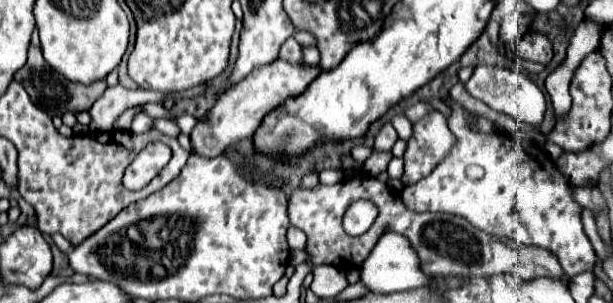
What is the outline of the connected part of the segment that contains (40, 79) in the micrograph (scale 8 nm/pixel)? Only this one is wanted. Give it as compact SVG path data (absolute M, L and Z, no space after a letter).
M30 46L28 62L16 72L16 80L24 86L24 90L30 94L30 98L32 98L32 102L36 102L36 106L40 106L42 110L48 110L48 114L58 114L58 116L62 116L64 110L68 110L68 112L88 110L94 104L94 100L106 90L106 80L98 80L92 84L80 84L80 82L66 80L60 72L52 70L44 62L42 50L38 46Z

